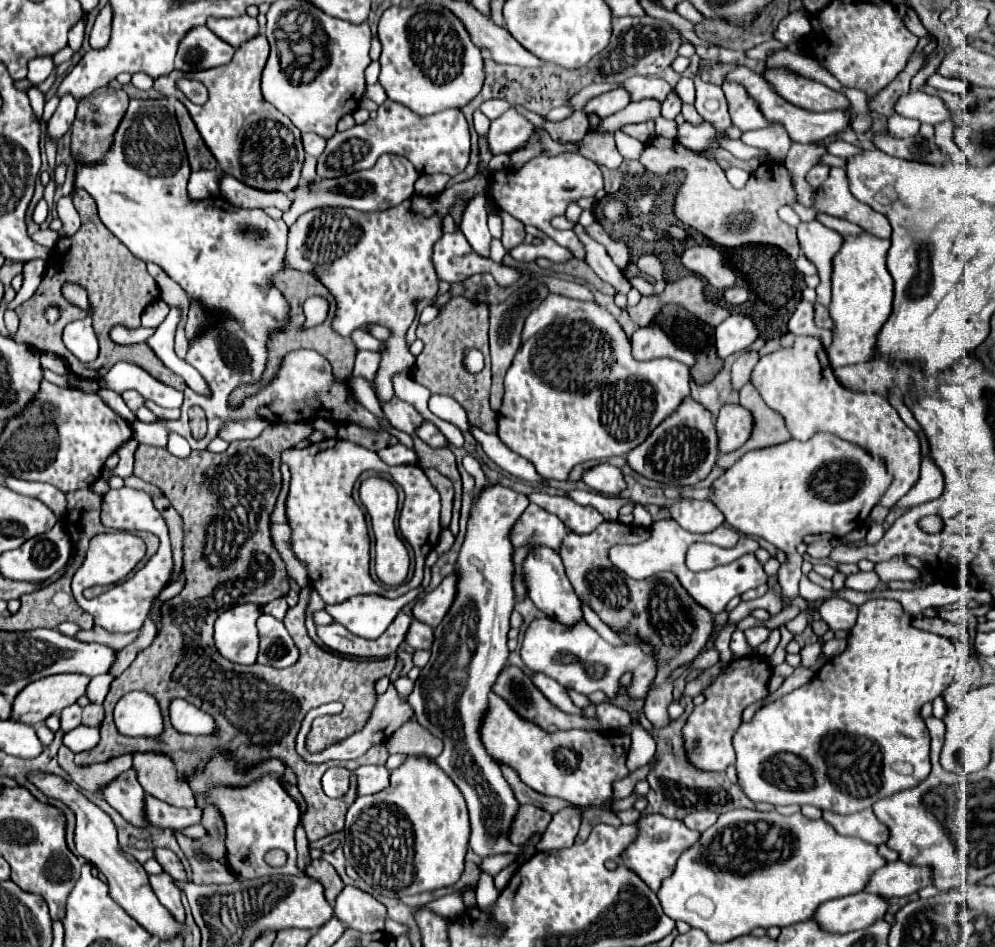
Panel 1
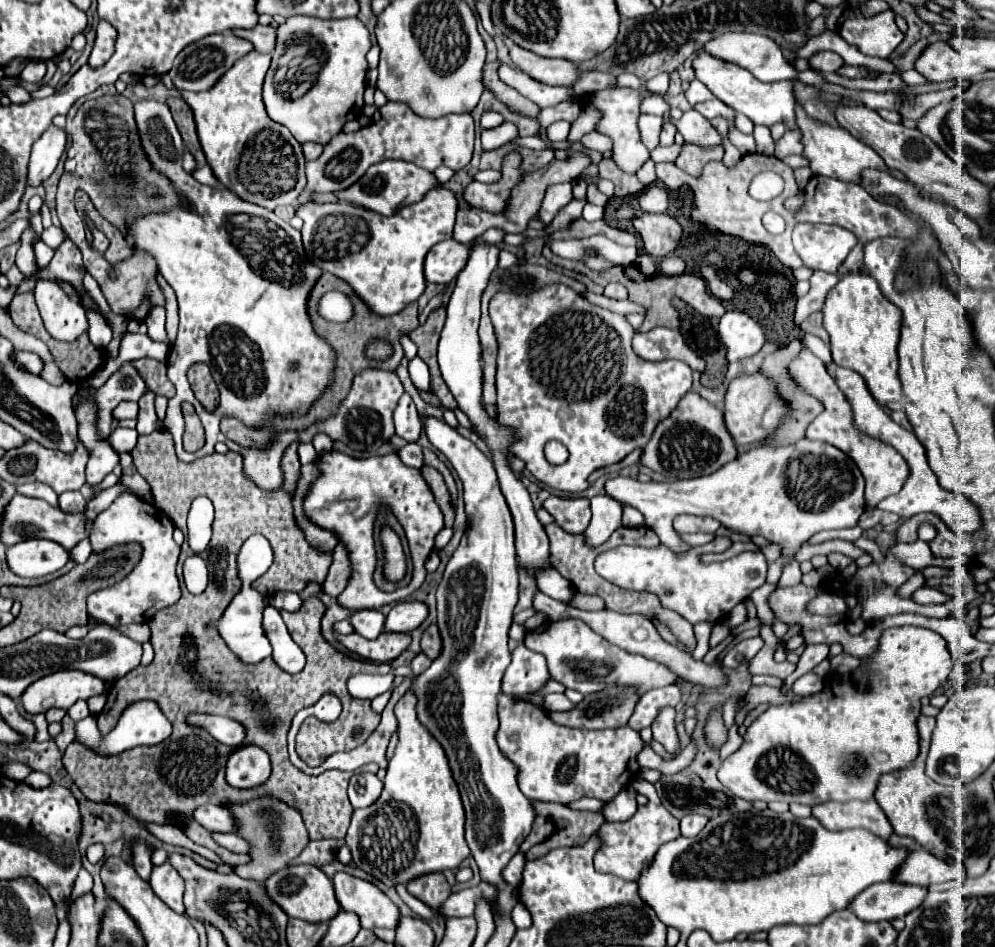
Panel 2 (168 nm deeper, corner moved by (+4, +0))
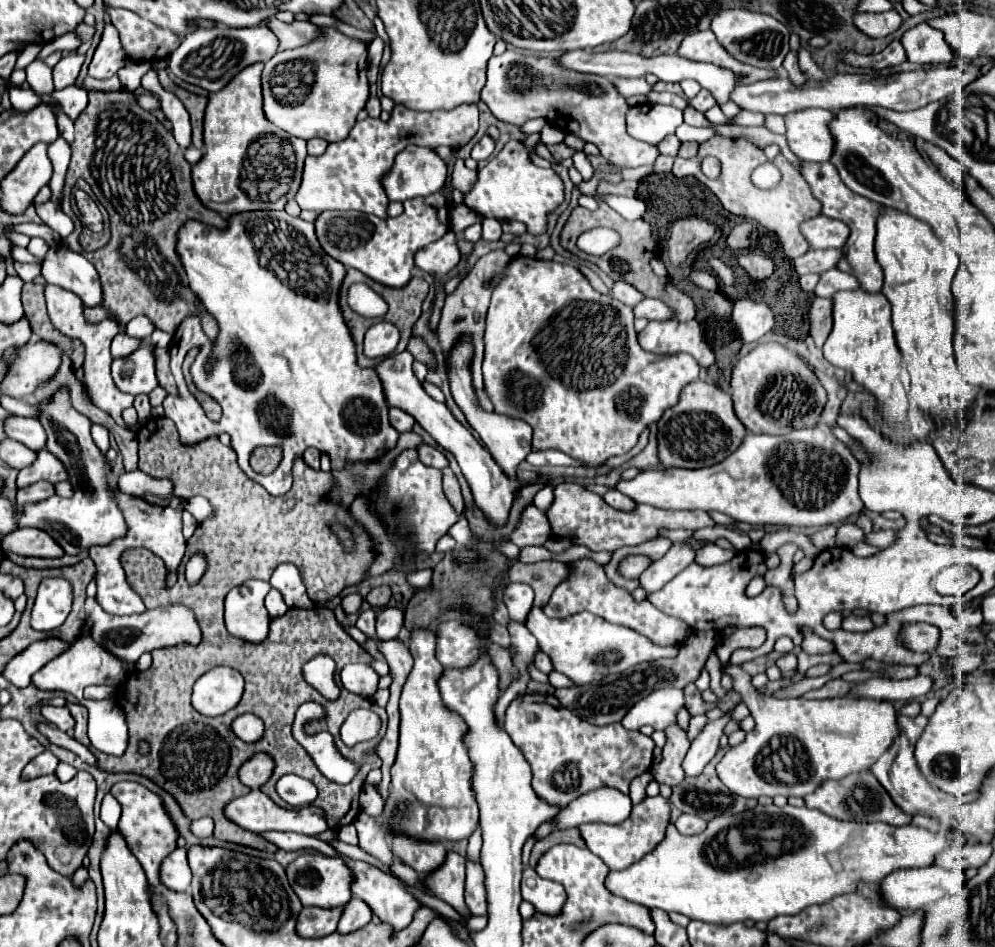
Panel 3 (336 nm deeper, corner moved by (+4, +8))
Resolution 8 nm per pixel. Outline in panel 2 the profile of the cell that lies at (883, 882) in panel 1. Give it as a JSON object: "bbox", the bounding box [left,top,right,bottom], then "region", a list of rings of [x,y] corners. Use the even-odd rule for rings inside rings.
{"bbox":[895,850,967,886],"region":[[[927,850],[911,852],[909,858],[899,868],[895,880],[903,884],[919,884],[919,886],[931,886],[937,882],[957,880],[967,874],[965,864],[961,858],[955,858],[954,864],[947,863],[944,859],[935,858]]]}

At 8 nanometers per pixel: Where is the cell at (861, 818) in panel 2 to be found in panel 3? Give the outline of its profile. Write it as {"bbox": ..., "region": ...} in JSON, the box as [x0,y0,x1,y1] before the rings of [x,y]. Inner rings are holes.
{"bbox":[805,770,911,826],"region":[[[869,770],[861,774],[851,774],[849,778],[843,778],[841,782],[825,782],[825,786],[819,786],[813,794],[805,796],[805,806],[821,810],[827,816],[833,816],[837,820],[853,820],[853,822],[885,822],[891,826],[905,826],[911,822],[911,816],[903,814],[883,786],[873,778]]]}

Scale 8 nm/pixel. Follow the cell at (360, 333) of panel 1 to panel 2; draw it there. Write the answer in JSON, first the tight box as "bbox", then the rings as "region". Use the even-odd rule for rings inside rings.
{"bbox":[393,392,423,442],"region":[[[405,392],[395,408],[395,414],[393,414],[393,420],[395,420],[395,432],[405,438],[407,442],[417,442],[421,432],[423,432],[423,426],[421,426],[421,418],[417,414],[417,408],[411,400],[411,396]]]}

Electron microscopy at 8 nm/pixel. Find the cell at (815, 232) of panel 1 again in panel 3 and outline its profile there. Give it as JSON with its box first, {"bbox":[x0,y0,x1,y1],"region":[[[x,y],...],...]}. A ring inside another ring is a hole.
{"bbox":[801,214,849,250],"region":[[[819,214],[801,224],[801,234],[809,242],[811,250],[843,248],[849,238],[849,226],[845,226],[845,222],[841,220],[833,220]]]}

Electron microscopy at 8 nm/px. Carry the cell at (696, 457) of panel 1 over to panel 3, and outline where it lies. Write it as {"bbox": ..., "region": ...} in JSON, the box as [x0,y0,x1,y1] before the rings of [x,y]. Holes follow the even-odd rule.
{"bbox":[657,380,745,468],"region":[[[693,380],[681,392],[679,402],[657,422],[657,456],[665,468],[703,468],[713,466],[733,454],[743,442],[745,426],[733,414],[731,396],[713,384]]]}

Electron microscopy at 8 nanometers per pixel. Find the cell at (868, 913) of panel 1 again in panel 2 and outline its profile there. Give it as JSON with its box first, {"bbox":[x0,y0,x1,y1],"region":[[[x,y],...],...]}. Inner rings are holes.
{"bbox":[851,882,927,922],"region":[[[879,882],[863,890],[851,904],[853,910],[865,922],[881,922],[905,918],[909,910],[915,910],[925,900],[927,886],[905,886],[901,882]]]}

